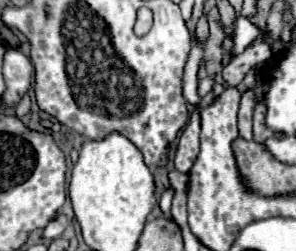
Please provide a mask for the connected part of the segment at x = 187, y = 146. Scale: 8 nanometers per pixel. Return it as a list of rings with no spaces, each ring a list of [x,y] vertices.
[[[210,92],[200,100],[200,104],[190,114],[188,126],[182,132],[180,142],[178,142],[178,148],[176,148],[175,152],[174,165],[178,172],[188,172],[190,170],[190,164],[194,164],[194,160],[196,160],[198,150],[200,150],[200,112],[208,104],[211,104],[215,98],[214,92]]]

